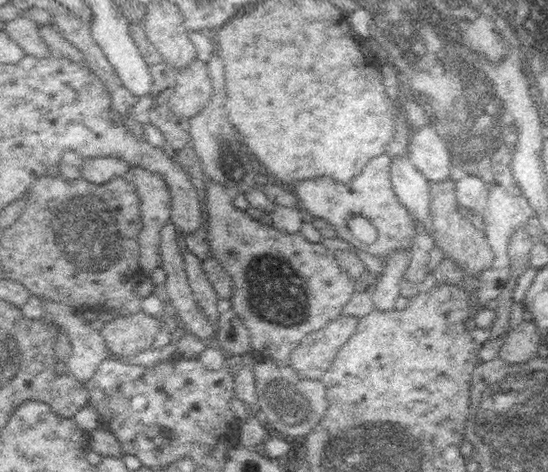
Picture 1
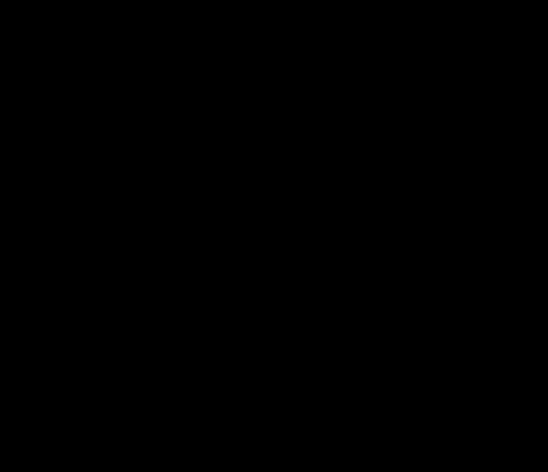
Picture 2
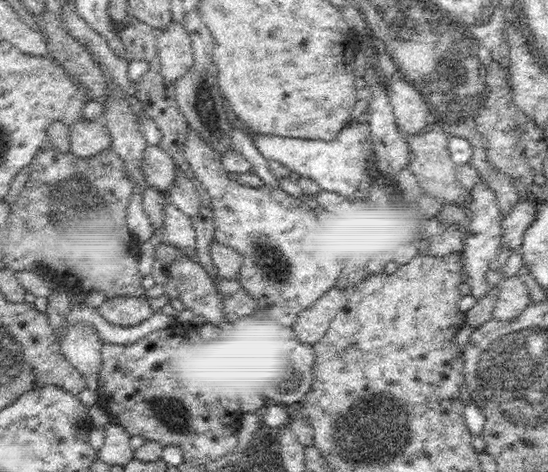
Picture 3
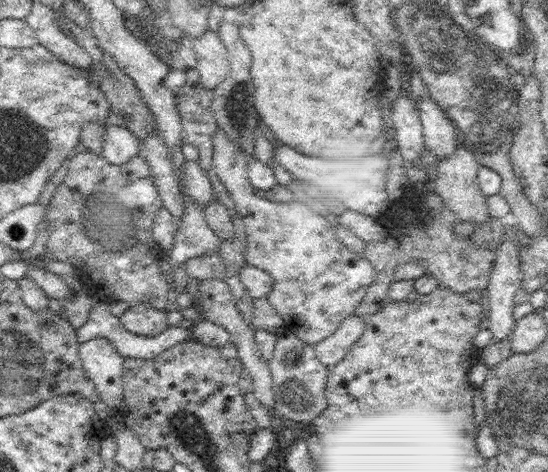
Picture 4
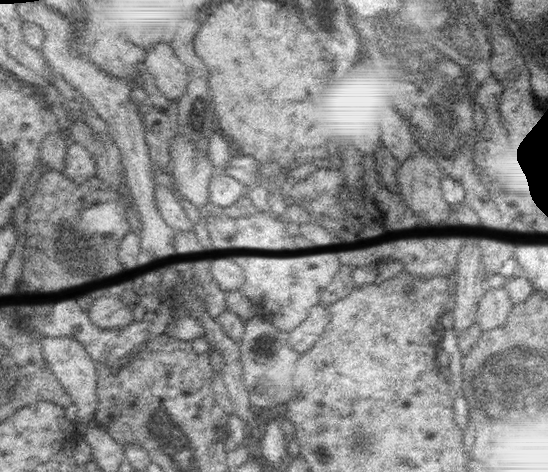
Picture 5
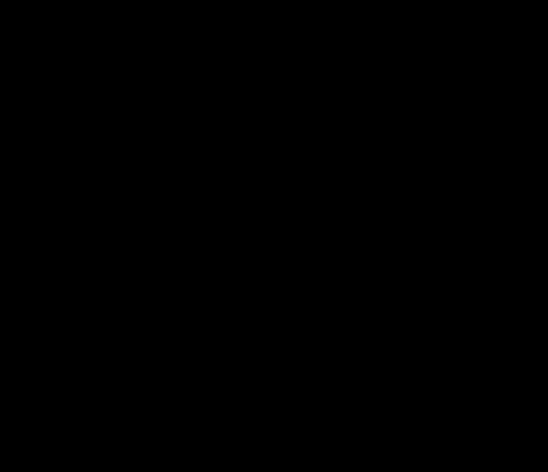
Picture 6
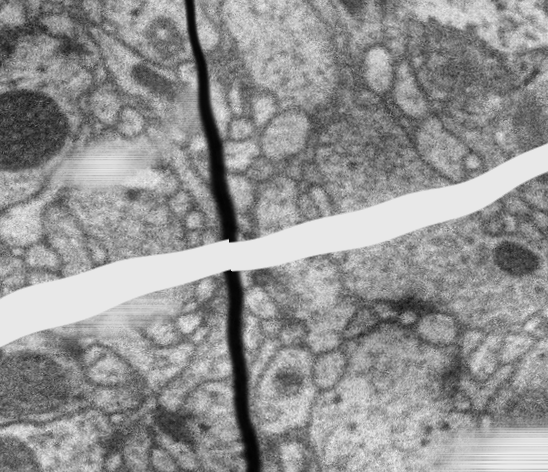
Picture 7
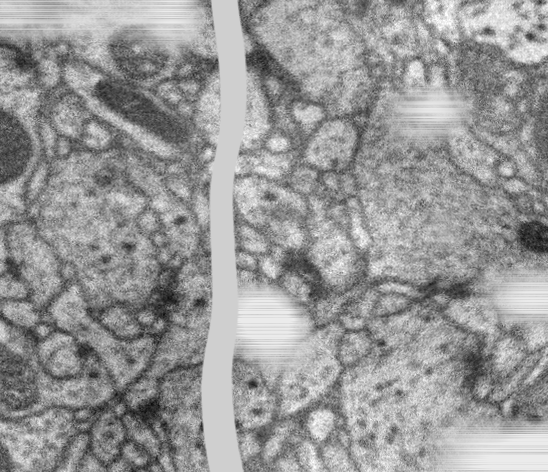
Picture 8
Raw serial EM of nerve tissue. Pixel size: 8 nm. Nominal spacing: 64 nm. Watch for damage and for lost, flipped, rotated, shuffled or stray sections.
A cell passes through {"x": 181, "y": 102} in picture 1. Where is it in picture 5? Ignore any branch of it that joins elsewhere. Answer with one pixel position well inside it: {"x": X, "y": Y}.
{"x": 170, "y": 73}

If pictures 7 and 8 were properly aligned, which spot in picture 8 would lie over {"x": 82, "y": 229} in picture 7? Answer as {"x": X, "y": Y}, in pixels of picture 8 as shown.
{"x": 50, "y": 253}

